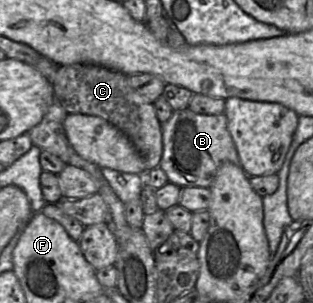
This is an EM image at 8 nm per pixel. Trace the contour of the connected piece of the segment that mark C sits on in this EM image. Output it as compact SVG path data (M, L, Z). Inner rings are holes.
M90 64L59 65L52 79L55 100L68 114L99 116L122 131L142 158L146 172L159 167L162 152L162 123L156 117L153 103L148 103L128 84L127 75Z

